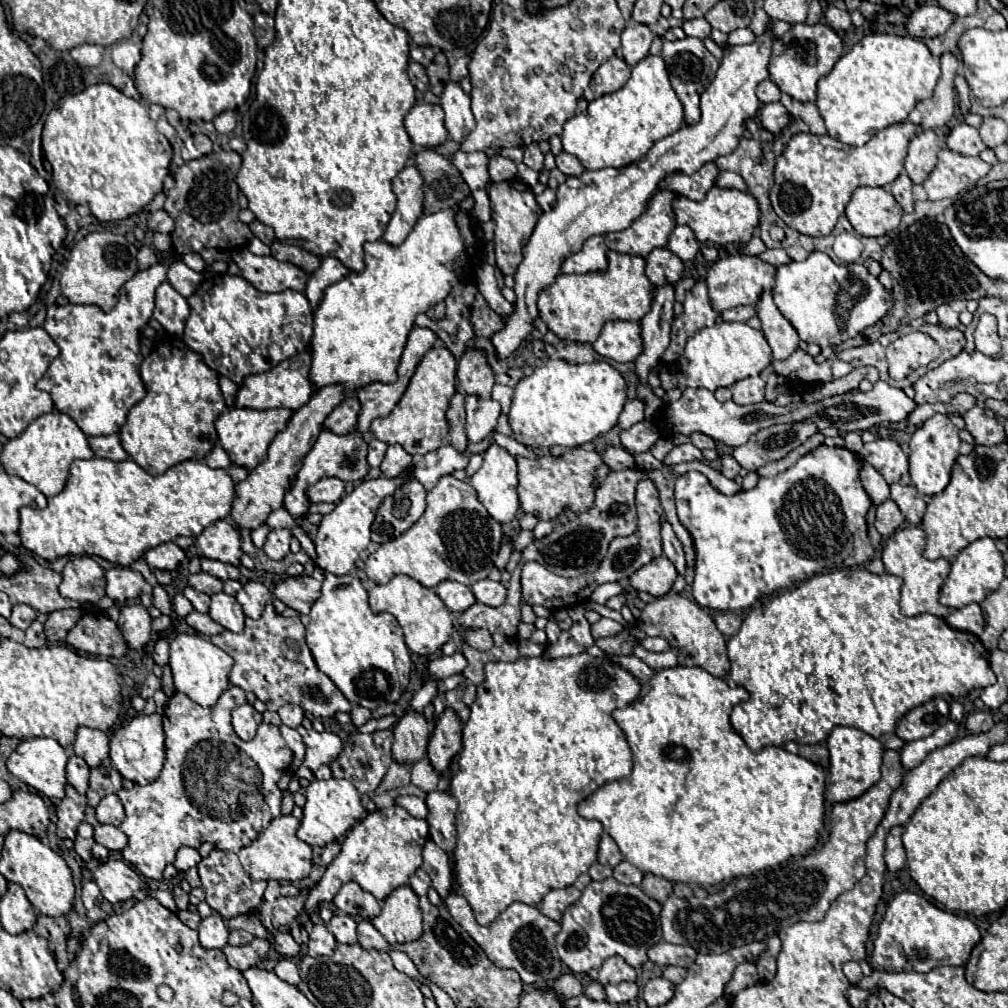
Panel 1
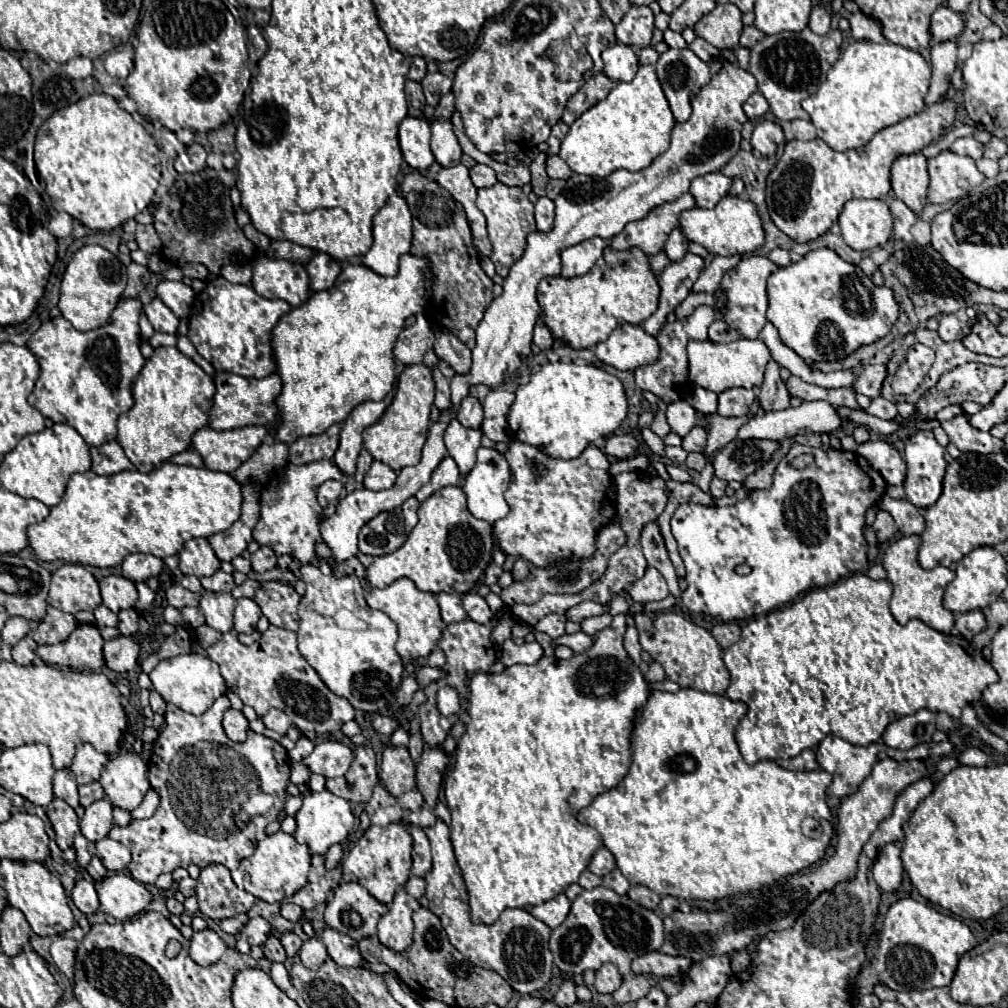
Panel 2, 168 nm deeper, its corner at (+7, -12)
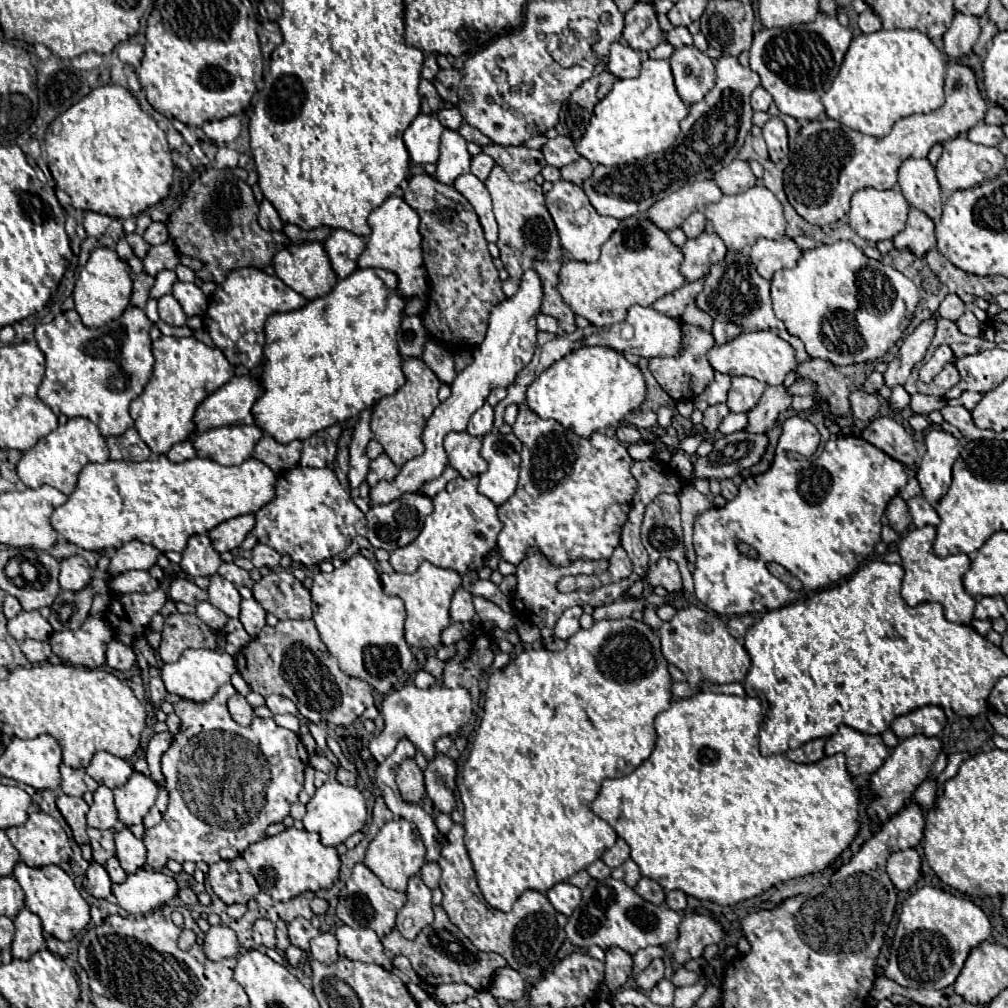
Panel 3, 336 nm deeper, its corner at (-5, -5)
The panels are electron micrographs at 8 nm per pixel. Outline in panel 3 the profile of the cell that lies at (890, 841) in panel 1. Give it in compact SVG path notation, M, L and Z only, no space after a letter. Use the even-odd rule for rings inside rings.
M904 849L890 853L890 859L886 861L886 873L896 889L908 891L920 877L920 865L922 861L916 849Z

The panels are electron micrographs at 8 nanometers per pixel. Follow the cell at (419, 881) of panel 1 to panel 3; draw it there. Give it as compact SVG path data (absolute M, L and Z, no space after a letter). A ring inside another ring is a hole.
M424 863L424 867L420 869L420 877L430 889L436 889L438 881L440 881L440 867L438 867L438 863Z

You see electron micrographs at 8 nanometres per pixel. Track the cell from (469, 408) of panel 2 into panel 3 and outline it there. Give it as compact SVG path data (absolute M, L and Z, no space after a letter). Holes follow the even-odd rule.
M484 403L472 417L468 423L468 433L476 435L476 437L484 437L486 433L492 431L492 421L494 421L494 409L490 403Z

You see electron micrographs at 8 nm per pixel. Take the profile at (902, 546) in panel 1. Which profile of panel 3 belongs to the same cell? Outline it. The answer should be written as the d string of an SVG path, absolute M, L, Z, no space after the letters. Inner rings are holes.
M926 525L922 529L912 529L898 541L898 553L902 557L902 569L904 569L902 599L910 607L916 607L926 601L936 601L944 607L944 617L948 621L960 623L960 625L970 625L976 601L964 591L964 585L962 585L962 577L970 569L970 559L964 553L948 555L944 559L936 557L932 551L934 535L936 535L936 529L932 525Z

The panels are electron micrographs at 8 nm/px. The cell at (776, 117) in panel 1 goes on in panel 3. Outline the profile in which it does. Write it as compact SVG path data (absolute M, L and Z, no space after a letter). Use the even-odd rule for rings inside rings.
M772 117L764 127L762 127L762 133L764 133L764 141L768 145L768 153L770 153L770 159L774 163L778 163L782 157L788 155L788 129L784 125L782 119L778 117Z

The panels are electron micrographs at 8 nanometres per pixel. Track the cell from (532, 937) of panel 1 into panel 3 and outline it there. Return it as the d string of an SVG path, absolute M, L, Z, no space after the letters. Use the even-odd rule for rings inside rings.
M454 823L450 833L446 835L446 843L438 865L442 869L442 877L440 877L440 889L444 893L442 907L448 913L450 921L472 941L476 949L484 953L492 953L492 951L500 953L508 961L508 965L514 971L518 971L522 977L540 979L552 967L560 945L566 939L564 925L568 919L562 913L554 911L550 901L538 891L524 893L524 913L520 901L514 903L512 911L508 913L492 909L482 899L482 893L478 889L476 873L468 857L468 851L464 847L464 827L460 823Z

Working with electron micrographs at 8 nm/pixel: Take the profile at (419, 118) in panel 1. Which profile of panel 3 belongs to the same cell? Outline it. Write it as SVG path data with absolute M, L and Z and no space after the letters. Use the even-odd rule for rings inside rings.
M420 113L410 127L404 131L404 143L412 157L412 161L424 165L424 163L436 163L440 155L440 135L444 127L438 123L436 115L424 115Z

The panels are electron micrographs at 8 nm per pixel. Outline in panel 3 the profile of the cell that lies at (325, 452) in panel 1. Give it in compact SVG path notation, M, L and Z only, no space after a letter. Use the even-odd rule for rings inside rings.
M296 465L278 475L276 497L256 513L254 535L280 555L290 555L304 565L318 565L342 553L366 527L364 513L350 501L350 493L338 483L330 467L314 469Z

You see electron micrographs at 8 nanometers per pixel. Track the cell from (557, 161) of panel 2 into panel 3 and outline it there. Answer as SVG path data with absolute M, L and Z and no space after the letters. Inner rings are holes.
M558 135L556 139L548 139L548 143L542 147L542 153L546 157L546 163L558 169L580 159L580 155L574 149L574 141L564 135Z

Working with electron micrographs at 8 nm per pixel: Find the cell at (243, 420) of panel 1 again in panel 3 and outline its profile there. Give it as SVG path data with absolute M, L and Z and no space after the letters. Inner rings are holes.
M258 425L214 427L198 433L192 443L198 451L198 457L212 459L220 465L240 465L252 457L252 451L262 435L264 431Z

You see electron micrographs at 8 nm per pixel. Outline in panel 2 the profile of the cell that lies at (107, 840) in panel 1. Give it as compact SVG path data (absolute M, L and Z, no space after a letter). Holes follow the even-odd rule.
M102 838L96 842L96 856L102 860L108 872L120 872L130 864L130 850L112 838Z

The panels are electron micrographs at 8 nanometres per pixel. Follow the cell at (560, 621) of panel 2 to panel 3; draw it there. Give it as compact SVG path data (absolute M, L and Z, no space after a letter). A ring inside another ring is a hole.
M570 607L562 613L562 617L558 619L556 627L554 627L554 637L558 639L568 639L570 635L574 635L580 625L578 625L578 619L582 615L582 607Z

